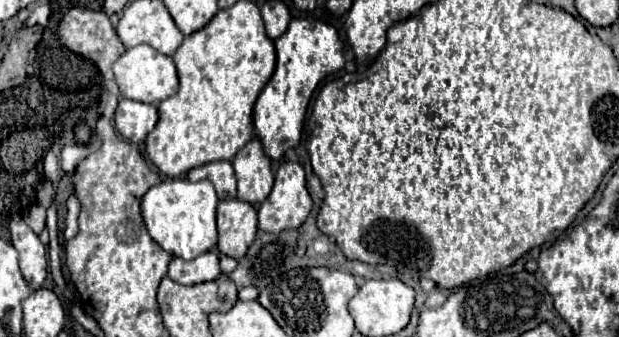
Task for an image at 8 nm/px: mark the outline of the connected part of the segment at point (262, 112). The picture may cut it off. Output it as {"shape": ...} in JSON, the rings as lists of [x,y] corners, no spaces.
{"shape":[[[313,17],[293,19],[289,23],[289,29],[275,41],[275,51],[275,73],[261,91],[253,109],[253,133],[261,141],[263,151],[271,161],[279,161],[287,149],[299,145],[305,111],[315,87],[327,75],[339,71],[345,65],[343,43],[335,27],[327,21],[319,21]]]}

